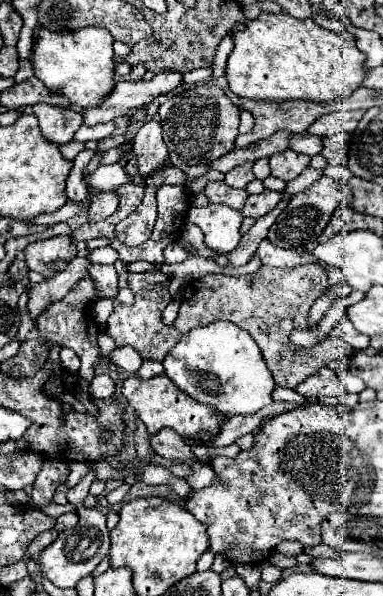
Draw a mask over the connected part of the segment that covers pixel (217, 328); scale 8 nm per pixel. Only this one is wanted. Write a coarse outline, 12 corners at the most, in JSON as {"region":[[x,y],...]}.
{"region":[[233,322],[185,334],[165,374],[225,418],[275,388],[259,346]]}

